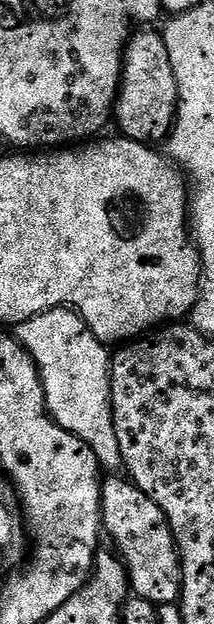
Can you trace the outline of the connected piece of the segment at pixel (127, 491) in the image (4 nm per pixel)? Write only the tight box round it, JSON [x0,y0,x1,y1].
[102,474,182,606]

